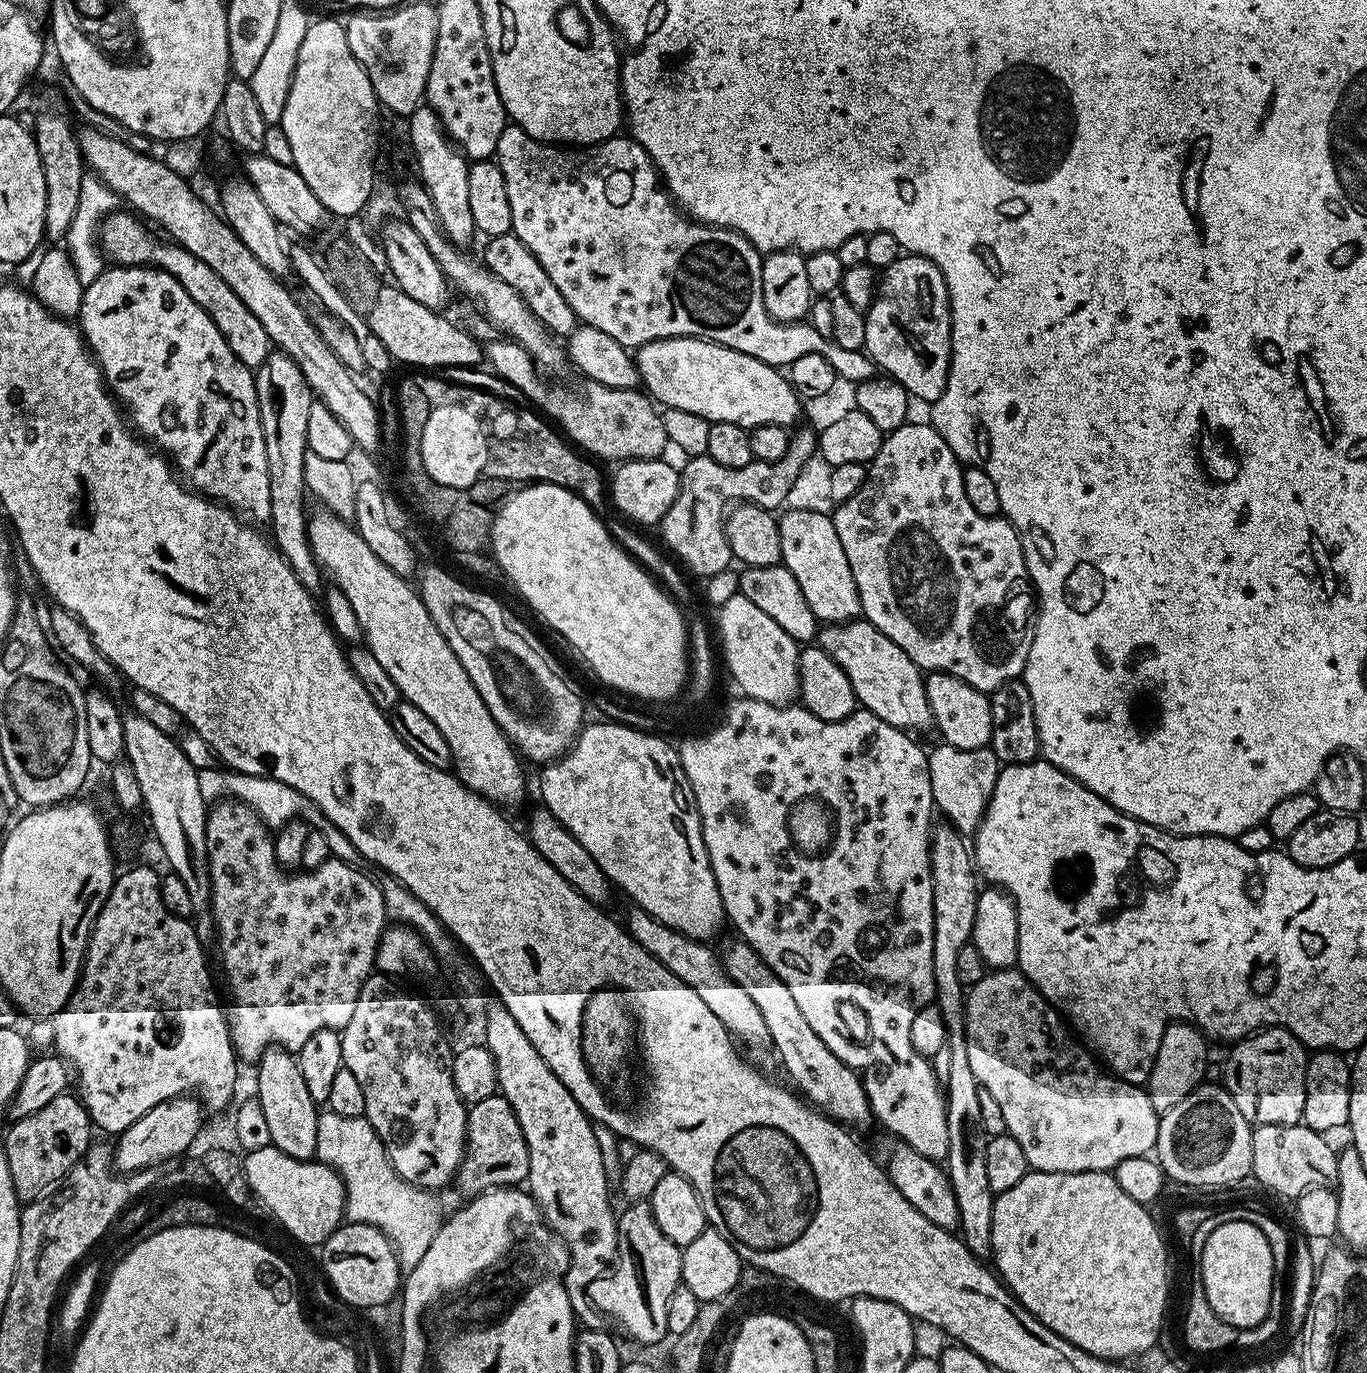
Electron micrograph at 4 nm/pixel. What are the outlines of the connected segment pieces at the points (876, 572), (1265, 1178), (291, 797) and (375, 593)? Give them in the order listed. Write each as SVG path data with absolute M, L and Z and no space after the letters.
M905 422L901 428L895 428L885 435L878 454L868 468L868 477L862 490L858 490L858 494L854 494L854 498L850 498L846 503L835 505L831 513L834 530L838 530L842 550L846 550L846 562L850 562L850 574L854 574L854 582L858 586L863 619L878 626L878 630L882 630L882 634L886 634L890 642L898 642L898 646L902 646L902 650L906 650L910 659L925 673L954 674L954 678L962 678L962 682L974 686L974 690L991 694L998 690L998 686L1023 677L1026 658L1030 658L1030 646L1036 633L1038 597L1032 581L1028 579L1020 533L1003 515L983 516L978 514L978 510L974 510L974 506L970 506L964 489L964 468L942 438L942 434L938 434L938 430L932 427L931 423L912 423Z
M1257 1124L1252 1129L1252 1176L1264 1188L1280 1196L1295 1198L1311 1188L1335 1189L1338 1178L1337 1149L1327 1144L1319 1132L1299 1124Z
M217 766L215 768L206 767L197 769L198 790L204 801L209 804L217 803L220 799L231 798L242 801L259 814L264 824L269 829L276 829L285 822L301 816L307 821L309 827L323 832L324 836L331 842L333 857L346 861L347 864L357 865L360 855L357 848L341 831L330 824L329 820L312 800L305 798L298 790L292 786L287 786L284 782L274 779L272 776L248 775L245 772L233 772L232 769Z
M327 510L319 511L312 512L308 517L312 557L320 564L327 579L339 588L342 594L346 594L346 598L350 598L350 606L354 606L354 614L358 614L358 622L364 627L363 643L368 651L374 654L374 658L378 658L378 662L382 662L386 674L394 678L394 686L398 686L401 697L418 706L418 710L422 710L422 714L426 714L426 718L430 718L430 722L434 722L434 726L442 730L442 738L446 738L446 746L450 746L454 774L470 791L477 792L497 806L522 803L524 772L520 769L521 757L514 749L512 741L498 726L498 722L494 722L474 682L470 682L466 670L462 670L462 662L458 662L454 650L450 650L446 638L442 638L438 626L420 600L419 591L413 585L411 588L408 585L411 583L405 577L394 574L390 566L385 566L374 555L374 550L370 550L366 542L362 542L362 538L349 521L339 520Z

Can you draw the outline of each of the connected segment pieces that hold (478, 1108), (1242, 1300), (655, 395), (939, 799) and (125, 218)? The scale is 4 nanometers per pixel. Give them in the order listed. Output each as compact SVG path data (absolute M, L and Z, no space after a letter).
M497 1094L471 1105L468 1108L468 1139L460 1168L456 1171L455 1187L460 1187L467 1194L479 1194L491 1188L520 1186L527 1181L529 1170L526 1138L522 1138L522 1126L518 1126L518 1118L510 1102Z
M1242 1220L1226 1222L1219 1226L1206 1238L1198 1265L1200 1265L1198 1280L1204 1285L1204 1293L1214 1314L1218 1314L1238 1330L1258 1326L1266 1318L1271 1309L1272 1279L1275 1276L1274 1258L1271 1256L1270 1244L1258 1226Z
M696 336L662 338L646 342L642 347L635 349L634 359L636 369L640 372L643 391L657 405L664 408L677 408L687 410L690 414L702 414L702 418L714 424L734 422L749 430L767 424L787 429L800 416L802 401L781 369L772 368L766 362L758 362L758 358L750 358L750 354L730 350L721 344L699 340Z
M991 747L978 750L966 750L948 754L952 756L929 755L930 786L932 787L932 803L937 809L945 812L947 819L962 834L975 833L980 827L980 819L988 804L992 801L994 786L1000 777L1001 762Z
M131 211L111 212L98 225L98 247L101 253L116 266L151 266L178 278L178 282L182 282L182 290L186 290L186 294L190 294L190 298L194 298L194 302L198 302L198 306L210 314L214 326L218 326L230 350L234 350L238 362L253 370L260 368L270 351L270 341L262 322L258 322L258 318L246 310L242 298L238 298L238 294L234 294L234 290L230 290L230 286L226 286L226 282L222 282L222 278L218 278L218 274L214 274L214 270L210 270L202 258L194 258L194 254L175 242L155 240L143 226Z

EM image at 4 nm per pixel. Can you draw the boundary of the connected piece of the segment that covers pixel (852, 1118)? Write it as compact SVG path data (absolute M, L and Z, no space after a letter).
M743 938L735 939L722 951L724 972L728 979L742 986L742 990L746 990L746 994L750 994L750 998L754 1000L754 1006L758 1006L758 1011L766 1022L766 1030L770 1030L771 1047L776 1048L789 1078L800 1087L799 1095L823 1115L845 1126L873 1123L872 1108L868 1105L861 1073L855 1068L847 1068L841 1060L834 1058L834 1054L830 1054L822 1038L818 1038L810 1022L806 1022L798 1002L794 1002L794 994L790 994L778 974L774 974L774 970L766 966L764 959Z

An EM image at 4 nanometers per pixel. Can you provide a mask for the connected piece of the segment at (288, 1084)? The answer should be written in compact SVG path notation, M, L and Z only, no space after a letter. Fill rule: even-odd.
M273 1046L261 1054L256 1068L258 1092L255 1100L262 1106L263 1117L266 1118L267 1129L270 1130L271 1143L278 1150L282 1150L282 1154L290 1154L290 1158L313 1159L318 1150L320 1112L302 1079L299 1059L285 1048Z

